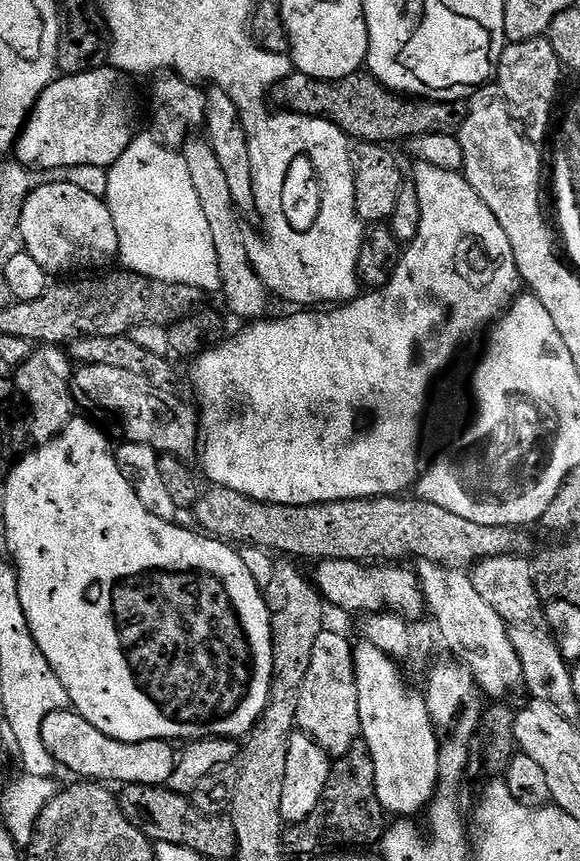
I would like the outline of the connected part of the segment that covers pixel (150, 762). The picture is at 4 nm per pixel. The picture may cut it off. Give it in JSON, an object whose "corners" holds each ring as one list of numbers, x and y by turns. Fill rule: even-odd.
{"corners":[[65,710,63,712,55,712,46,718,44,723,44,741,46,748,56,760,57,765,61,769,73,772,73,777,83,778,88,782,112,782,108,780,117,780,117,785,126,784,154,784,164,786,169,783,171,775,174,774,177,764,178,752,167,740,147,740,146,742,122,742,110,738,106,734,102,734,102,730,98,730,94,726,90,726,90,722,86,722,86,718,79,716,74,710]]}

